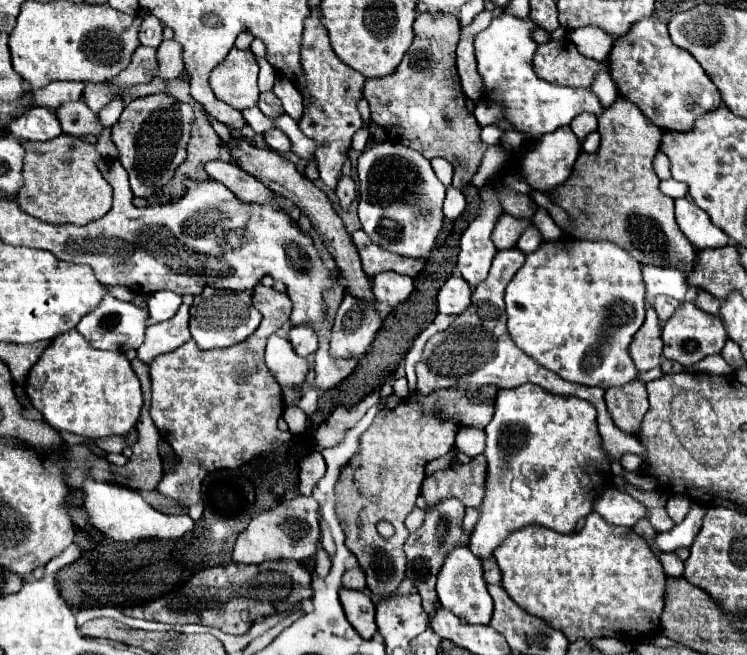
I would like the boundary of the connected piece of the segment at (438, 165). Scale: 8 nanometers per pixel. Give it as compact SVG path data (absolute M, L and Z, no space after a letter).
M440 157L432 159L430 163L432 163L432 169L434 169L434 173L438 175L438 179L440 179L446 187L450 187L450 183L452 183L452 165L450 165L446 159L440 159Z

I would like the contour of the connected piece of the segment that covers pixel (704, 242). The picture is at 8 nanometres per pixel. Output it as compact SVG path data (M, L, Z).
M676 199L676 221L686 239L698 249L718 249L730 243L728 235L716 227L706 211L696 207L690 199Z

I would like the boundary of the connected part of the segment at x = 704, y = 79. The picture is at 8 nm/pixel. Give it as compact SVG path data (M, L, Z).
M642 19L614 43L610 51L610 73L622 97L630 99L644 115L664 131L692 131L698 117L718 109L722 97L696 59L670 41L666 23Z

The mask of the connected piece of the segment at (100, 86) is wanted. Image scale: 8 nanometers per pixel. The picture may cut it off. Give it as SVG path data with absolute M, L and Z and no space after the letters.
M84 83L84 103L94 111L100 113L100 109L104 109L114 97L120 97L120 89L114 89L112 83Z

